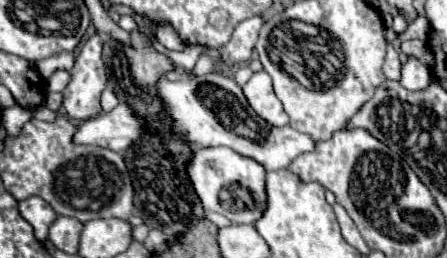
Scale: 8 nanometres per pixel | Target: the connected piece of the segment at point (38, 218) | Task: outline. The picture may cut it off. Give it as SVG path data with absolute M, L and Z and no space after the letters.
M26 198L24 202L18 204L18 210L22 214L22 218L34 228L34 234L40 242L46 242L48 238L48 226L54 222L56 212L52 212L52 208L48 206L48 202L44 202L42 198Z

